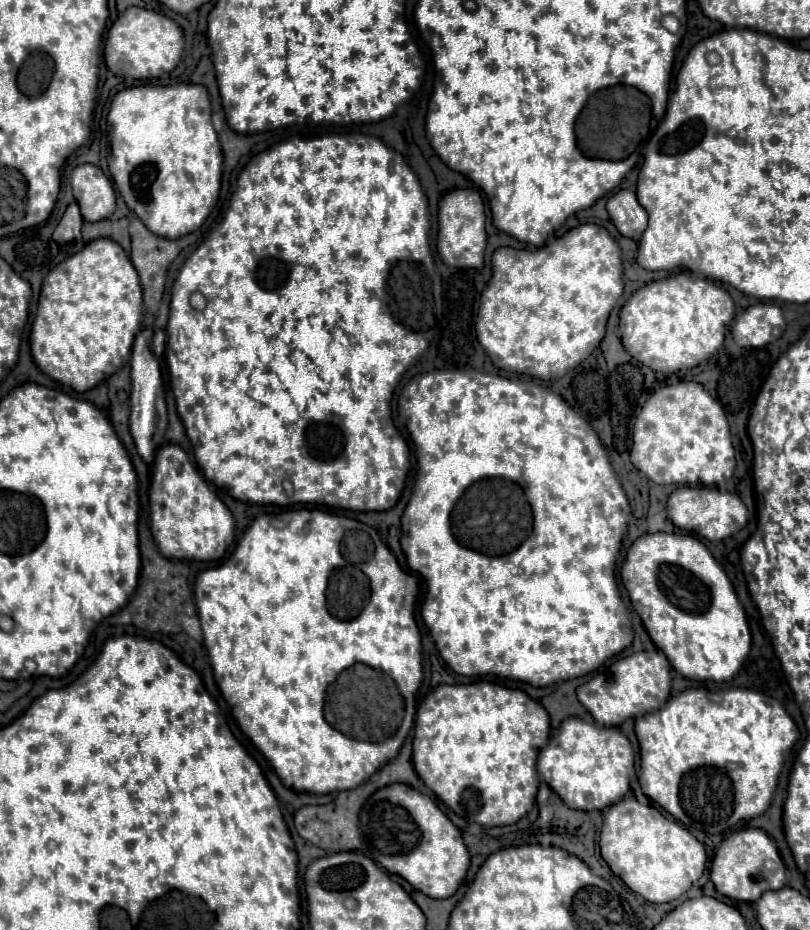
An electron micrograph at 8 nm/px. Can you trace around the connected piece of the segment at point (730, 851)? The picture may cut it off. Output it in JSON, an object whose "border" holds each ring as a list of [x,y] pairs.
{"border":[[[746,827],[740,831],[731,832],[718,847],[712,867],[710,867],[710,879],[716,885],[716,891],[728,899],[734,901],[746,901],[754,903],[760,899],[764,891],[778,891],[786,885],[786,869],[778,855],[776,843],[770,835],[766,835],[762,829]]]}

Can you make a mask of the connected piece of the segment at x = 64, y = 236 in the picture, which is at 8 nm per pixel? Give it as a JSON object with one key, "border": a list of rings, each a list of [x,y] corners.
{"border":[[[70,203],[62,221],[58,223],[58,227],[54,229],[54,235],[52,239],[56,239],[56,243],[72,243],[72,241],[78,241],[82,239],[80,235],[80,229],[82,229],[82,215],[80,215],[80,209],[76,203]]]}

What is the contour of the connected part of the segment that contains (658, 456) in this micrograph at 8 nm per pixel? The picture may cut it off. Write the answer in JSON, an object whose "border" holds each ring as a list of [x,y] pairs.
{"border":[[[680,381],[676,385],[664,385],[656,389],[636,417],[632,441],[632,463],[658,485],[716,485],[730,479],[736,467],[724,409],[704,391],[700,383],[694,381]]]}

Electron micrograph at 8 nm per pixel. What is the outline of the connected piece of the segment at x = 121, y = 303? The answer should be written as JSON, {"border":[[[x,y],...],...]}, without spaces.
{"border":[[[96,239],[82,251],[52,269],[42,283],[38,315],[32,323],[30,351],[36,365],[58,383],[84,393],[114,375],[130,355],[134,337],[141,328],[143,295],[140,279],[124,249],[112,239]]]}

